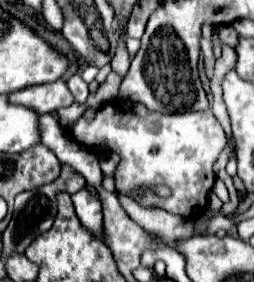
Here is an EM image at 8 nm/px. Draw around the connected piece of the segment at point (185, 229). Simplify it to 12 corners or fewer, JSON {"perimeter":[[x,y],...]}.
{"perimeter":[[118,196],[124,210],[148,232],[154,228],[166,248],[196,234],[190,218],[136,206]]}

